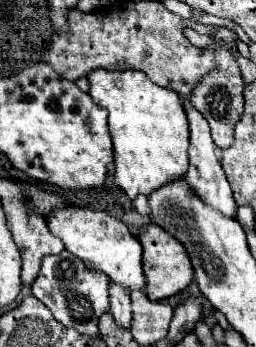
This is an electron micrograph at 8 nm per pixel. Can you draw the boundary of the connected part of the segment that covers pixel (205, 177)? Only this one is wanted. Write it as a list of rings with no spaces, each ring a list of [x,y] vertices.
[[[186,103],[184,109],[186,109],[188,121],[190,121],[190,149],[188,149],[188,153],[190,153],[190,167],[188,167],[188,173],[186,173],[186,183],[194,189],[194,193],[208,207],[222,211],[222,215],[226,215],[226,217],[234,217],[234,213],[236,213],[238,207],[234,203],[232,189],[230,189],[230,183],[228,183],[228,179],[224,175],[224,169],[222,169],[220,161],[214,155],[214,141],[210,137],[208,121],[190,103]]]

